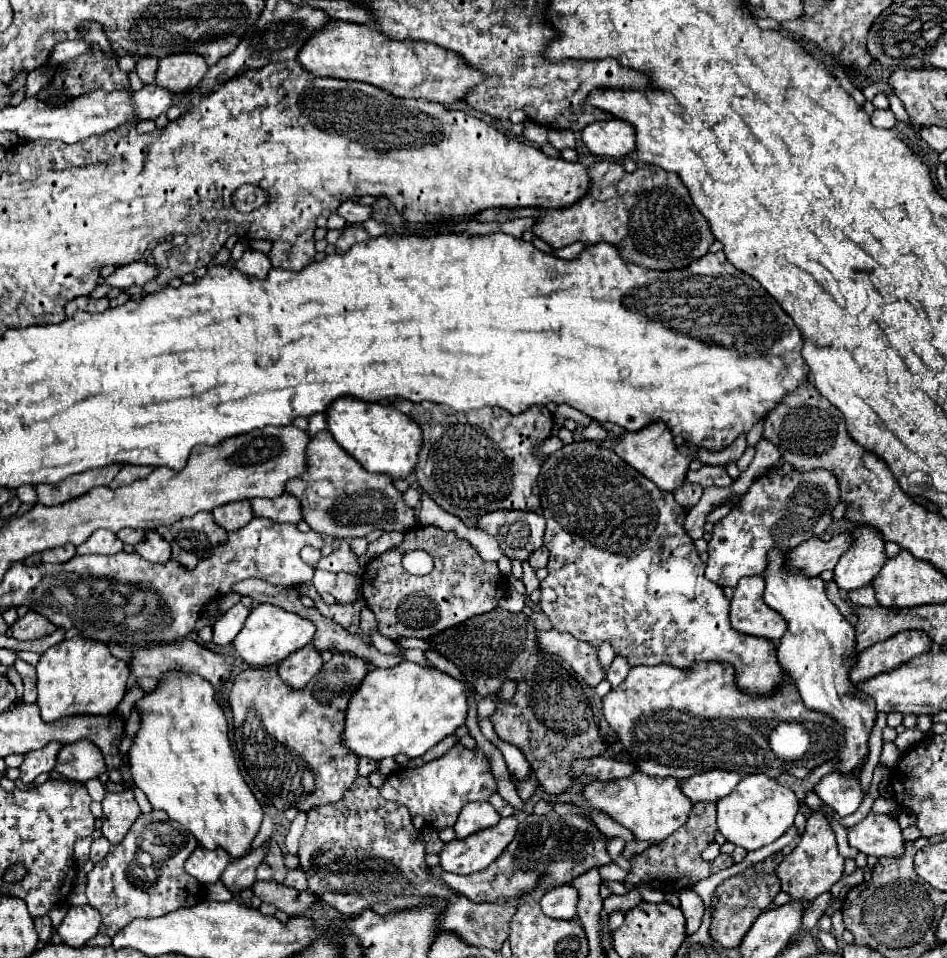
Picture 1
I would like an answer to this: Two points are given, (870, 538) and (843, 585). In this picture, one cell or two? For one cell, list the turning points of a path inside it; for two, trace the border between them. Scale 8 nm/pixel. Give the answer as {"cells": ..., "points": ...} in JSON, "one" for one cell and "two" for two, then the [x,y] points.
{"cells":"one","points":[[860,562]]}

